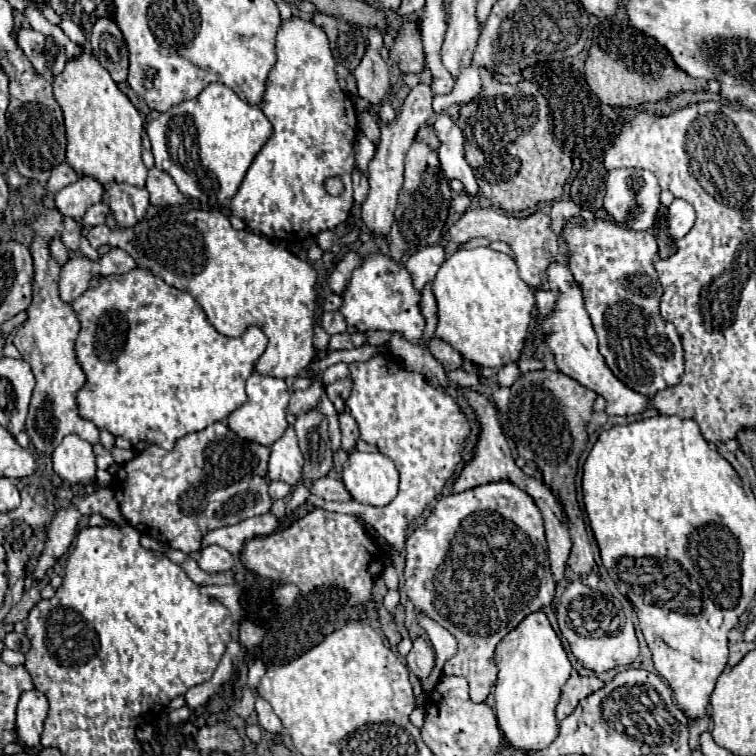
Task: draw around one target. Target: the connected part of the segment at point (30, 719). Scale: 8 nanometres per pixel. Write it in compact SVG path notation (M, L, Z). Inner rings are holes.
M23 691L17 705L17 733L19 741L25 747L39 747L39 737L43 721L47 717L47 709L47 697L41 691Z

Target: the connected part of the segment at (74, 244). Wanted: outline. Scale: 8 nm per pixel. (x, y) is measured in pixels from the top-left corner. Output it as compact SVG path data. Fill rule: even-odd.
M63 219L65 229L61 235L61 241L67 245L69 251L77 251L79 249L79 237L81 237L81 225L75 219Z

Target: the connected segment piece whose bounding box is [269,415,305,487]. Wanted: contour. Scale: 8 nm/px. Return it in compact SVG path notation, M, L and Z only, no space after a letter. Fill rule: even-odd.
M287 416L289 427L285 435L271 445L271 459L269 459L271 481L283 481L289 483L291 487L295 487L303 479L303 465L305 465L305 459L297 445L295 429L291 427L295 420L295 416Z

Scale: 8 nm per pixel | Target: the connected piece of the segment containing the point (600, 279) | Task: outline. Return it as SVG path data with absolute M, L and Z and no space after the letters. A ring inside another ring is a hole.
M583 219L565 227L565 241L571 249L569 269L583 289L585 309L591 317L599 339L599 353L603 355L611 373L633 391L653 397L657 391L677 385L683 373L683 347L675 327L659 315L659 299L663 287L653 267L657 259L657 243L649 231L631 231L609 219Z

